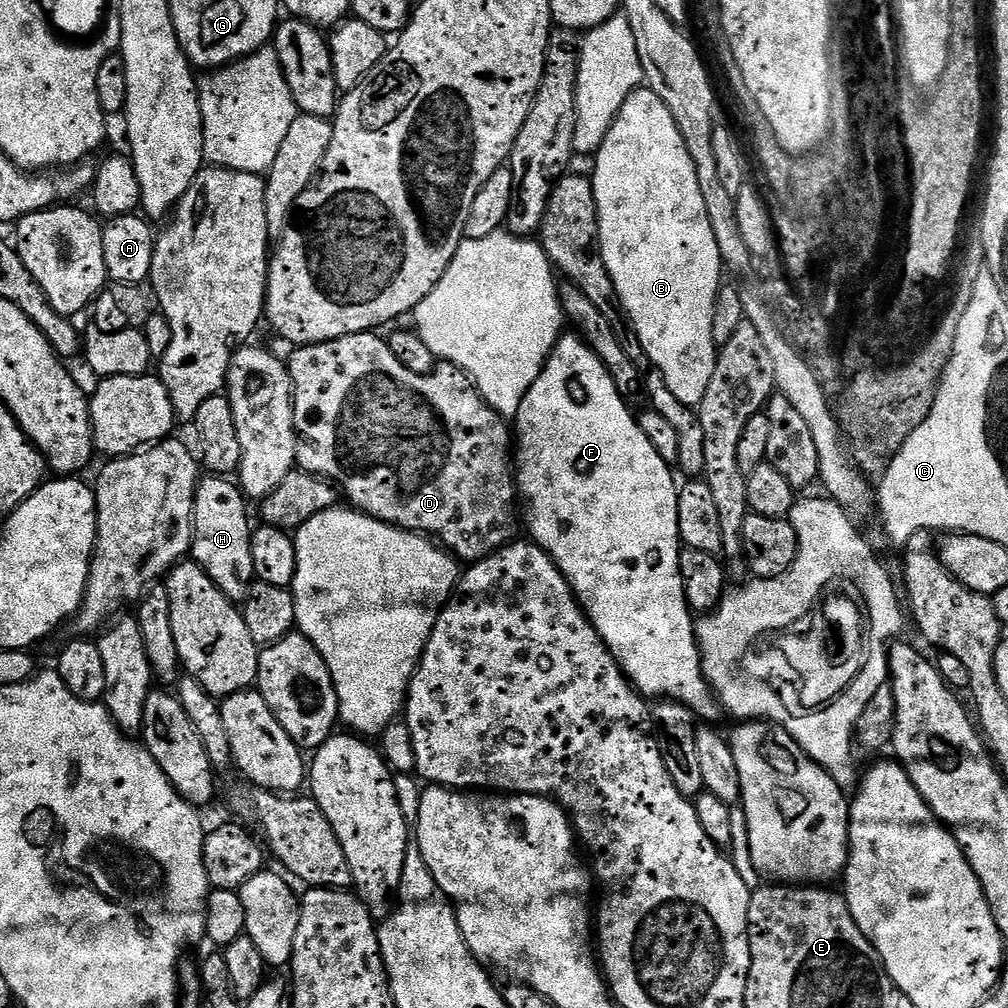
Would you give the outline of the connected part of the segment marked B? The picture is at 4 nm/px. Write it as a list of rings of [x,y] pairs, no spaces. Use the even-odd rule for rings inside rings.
[[[641,86],[626,98],[626,102],[620,105],[620,113],[616,115],[616,121],[610,126],[602,146],[594,153],[596,169],[590,172],[592,189],[594,190],[594,202],[598,214],[598,226],[600,227],[599,246],[602,258],[606,262],[606,270],[616,287],[616,293],[620,296],[620,302],[624,305],[624,311],[631,323],[632,331],[636,334],[636,343],[641,353],[648,355],[651,367],[662,374],[670,394],[678,398],[687,408],[695,409],[706,398],[706,386],[710,386],[710,378],[714,375],[716,365],[716,353],[718,345],[714,342],[714,302],[718,290],[722,287],[720,272],[722,265],[718,254],[718,242],[714,242],[714,229],[710,226],[710,217],[706,215],[706,202],[702,202],[702,190],[698,190],[698,170],[694,170],[694,158],[690,158],[690,150],[686,150],[686,142],[682,142],[682,134],[674,122],[674,114],[654,94],[652,89]]]

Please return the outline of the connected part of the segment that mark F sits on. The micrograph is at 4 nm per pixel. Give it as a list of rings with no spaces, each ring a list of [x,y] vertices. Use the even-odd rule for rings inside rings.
[[[571,334],[561,335],[560,339],[556,342],[556,347],[553,348],[552,353],[548,355],[548,361],[544,363],[544,369],[538,374],[538,378],[534,382],[534,386],[530,386],[530,390],[526,394],[526,398],[522,398],[522,406],[518,410],[518,414],[514,418],[514,479],[516,482],[516,491],[518,493],[519,503],[524,503],[524,512],[522,508],[522,516],[528,519],[528,532],[534,543],[541,548],[544,552],[548,553],[553,560],[556,561],[558,570],[563,576],[568,579],[568,585],[572,587],[572,591],[576,594],[576,599],[580,601],[580,607],[584,609],[584,613],[588,615],[588,620],[598,630],[598,634],[604,639],[604,644],[612,651],[612,656],[620,663],[620,668],[624,671],[625,676],[632,681],[637,692],[645,698],[667,698],[669,700],[678,700],[681,704],[688,707],[693,714],[695,714],[701,721],[712,722],[716,715],[721,715],[722,708],[718,703],[713,691],[708,686],[708,680],[704,676],[704,668],[700,665],[700,645],[696,643],[696,630],[694,627],[694,613],[688,607],[688,599],[684,593],[682,586],[682,574],[680,573],[680,531],[678,530],[678,480],[672,477],[673,469],[665,462],[664,459],[658,454],[658,450],[654,450],[654,446],[650,446],[650,438],[646,438],[646,434],[642,434],[640,429],[639,419],[627,408],[625,397],[620,396],[615,384],[612,381],[610,373],[607,372],[606,366],[602,361],[597,358],[595,353],[585,344],[584,340],[579,335]]]

